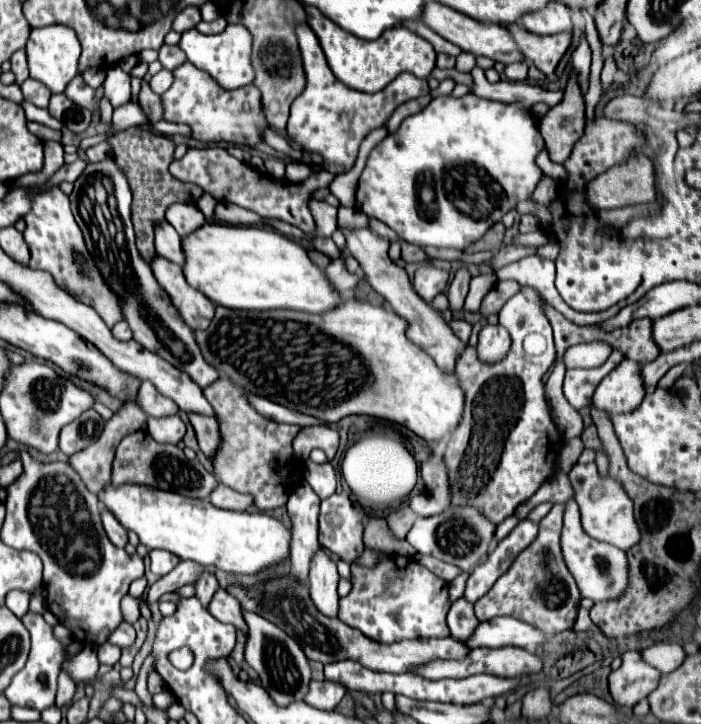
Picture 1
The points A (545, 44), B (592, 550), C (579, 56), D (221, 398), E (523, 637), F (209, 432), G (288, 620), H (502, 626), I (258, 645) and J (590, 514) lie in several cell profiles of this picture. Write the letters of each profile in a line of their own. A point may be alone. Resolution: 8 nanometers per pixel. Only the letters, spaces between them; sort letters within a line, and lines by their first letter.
A
B
C
D
E H
F
G
I
J

